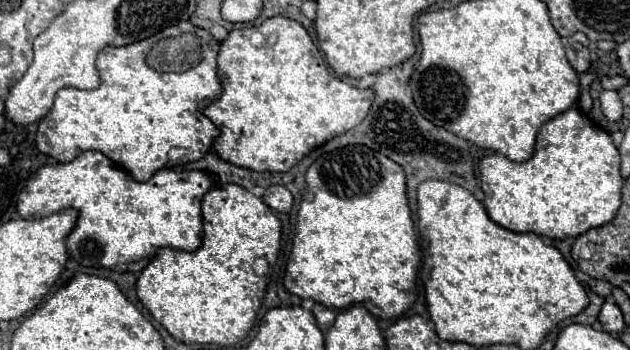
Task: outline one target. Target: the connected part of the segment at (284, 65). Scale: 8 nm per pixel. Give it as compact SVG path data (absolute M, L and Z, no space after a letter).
M271 17L259 27L235 29L221 41L217 69L223 93L207 109L205 117L215 123L221 131L213 141L217 155L237 167L251 171L289 171L307 153L323 145L325 141L353 129L367 115L373 91L357 89L341 79L335 79L323 61L323 55L307 35L301 23L285 17Z

